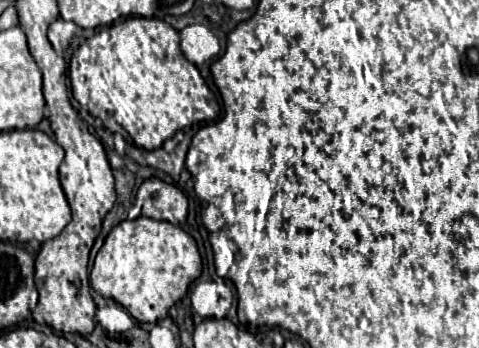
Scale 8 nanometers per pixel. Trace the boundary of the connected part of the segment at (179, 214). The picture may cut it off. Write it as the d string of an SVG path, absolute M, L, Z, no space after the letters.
M149 178L139 186L137 200L141 202L141 214L147 218L167 220L171 224L185 222L187 198L173 184Z

